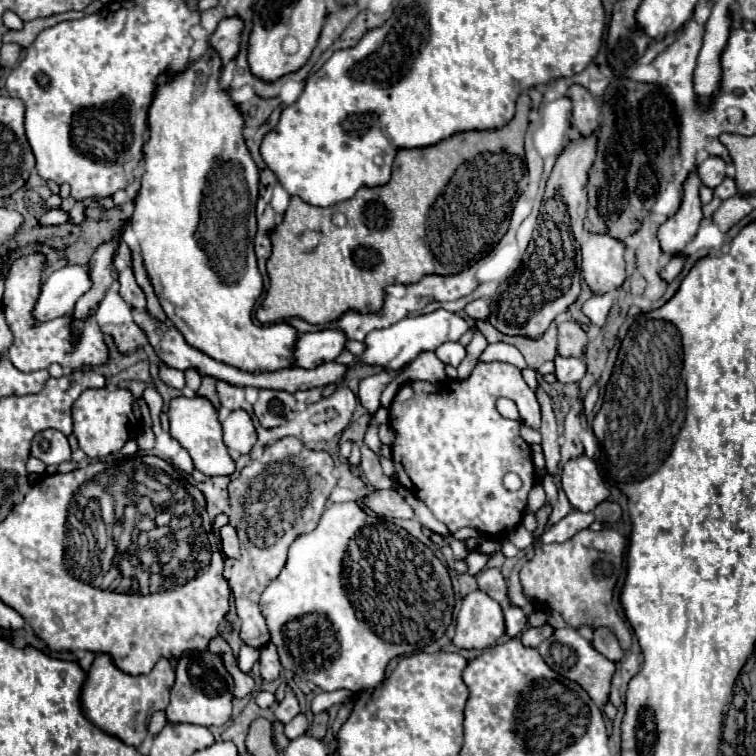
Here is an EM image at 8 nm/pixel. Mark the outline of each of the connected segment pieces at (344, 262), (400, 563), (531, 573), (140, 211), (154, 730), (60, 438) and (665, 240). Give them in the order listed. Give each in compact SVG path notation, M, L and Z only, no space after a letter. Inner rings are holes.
M523 92L517 98L515 116L499 130L453 134L451 138L427 148L399 148L395 154L391 180L387 184L373 188L361 186L353 198L335 204L335 214L339 212L347 220L343 226L333 224L333 206L317 208L293 196L281 224L269 232L269 290L255 314L257 320L261 324L273 324L283 318L299 316L309 324L325 324L335 320L347 308L375 312L383 306L383 288L387 284L409 284L413 280L421 280L425 274L449 274L451 270L461 272L489 254L507 232L513 204L523 192L523 166L517 164L521 164L525 156L523 136L529 124L529 110L531 100ZM453 152L459 152L461 160L457 160L455 168L451 170L451 158L455 156Z
M331 502L331 504L327 504L317 528L309 534L299 536L291 544L285 568L267 586L267 590L261 596L261 612L267 618L267 626L269 626L269 632L271 632L271 642L279 648L283 668L291 670L295 676L299 676L307 682L317 684L325 692L333 692L333 690L339 690L339 688L345 688L345 690L351 690L351 692L361 692L361 690L369 690L369 688L379 686L385 678L385 668L393 658L419 652L427 644L439 640L445 634L447 626L453 620L453 606L455 606L455 592L453 592L449 572L443 566L443 562L431 552L431 548L427 548L423 542L419 542L415 536L411 536L407 530L403 530L395 524L391 524L391 528L387 528L387 524L383 524L383 520L369 516L357 502L341 502L341 504ZM351 542L355 542L355 552L349 552Z
M587 528L563 544L539 544L533 558L523 564L519 578L525 594L533 596L535 604L557 610L573 628L579 628L581 624L591 628L607 626L619 636L623 650L627 650L631 646L631 632L627 622L613 608L613 590L621 574L623 550L625 538L621 532L613 528L593 532ZM581 542L587 542L587 546Z
M207 48L205 54L199 60L195 60L191 66L187 66L185 70L175 72L175 74L163 72L155 80L155 94L153 94L153 100L151 100L151 106L147 112L149 138L143 144L143 170L145 172L141 176L139 194L135 196L137 210L133 210L131 228L133 228L135 236L139 238L143 264L145 264L147 276L153 284L153 290L157 294L157 300L159 300L163 312L167 314L167 320L183 334L183 338L187 338L187 344L195 346L197 350L203 350L207 356L215 358L217 362L227 362L229 366L235 366L239 370L285 370L285 368L295 366L295 356L291 354L291 350L295 350L297 330L287 322L281 322L275 326L255 326L252 320L254 305L263 292L263 280L257 270L257 258L253 252L253 238L257 232L255 206L257 206L257 198L259 198L259 172L257 172L257 166L245 144L243 114L241 114L239 106L231 100L229 90L221 86L221 70L223 70L223 64L221 64L219 54L215 54L215 50L211 50L211 48Z
M155 712L155 714L151 716L151 722L149 722L149 734L151 734L151 736L159 734L159 732L165 728L165 724L167 724L165 714L163 714L163 712Z
M43 430L31 442L31 454L41 458L45 464L61 464L71 460L71 446L67 436L59 430Z
M693 170L683 182L683 200L677 214L663 222L659 228L659 242L663 252L683 252L685 244L695 236L703 218L699 186L699 174Z

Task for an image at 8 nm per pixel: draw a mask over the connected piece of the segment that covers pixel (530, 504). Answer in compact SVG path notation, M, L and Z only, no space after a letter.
M533 486L531 488L531 494L529 494L529 500L527 500L527 506L525 506L525 512L537 512L541 506L545 504L545 490L543 486Z

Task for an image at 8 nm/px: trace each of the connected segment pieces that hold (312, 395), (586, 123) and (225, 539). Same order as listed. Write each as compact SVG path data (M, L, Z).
M313 388L306 391L297 391L294 393L294 397L297 401L303 402L307 405L318 402L322 397L322 388Z
M573 84L569 88L569 98L573 102L573 126L579 130L581 136L591 134L597 128L599 106L595 98L589 94L587 88Z
M231 524L223 526L219 530L221 534L221 546L223 546L223 552L227 558L239 558L239 540L237 540L237 534L235 534L235 528Z

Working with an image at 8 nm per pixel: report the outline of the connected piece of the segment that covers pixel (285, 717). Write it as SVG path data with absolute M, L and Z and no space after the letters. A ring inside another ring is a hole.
M285 686L285 698L283 702L279 702L277 710L275 710L275 718L283 724L287 724L289 720L293 720L297 714L299 714L299 702L297 702L297 696L293 692L291 686Z

